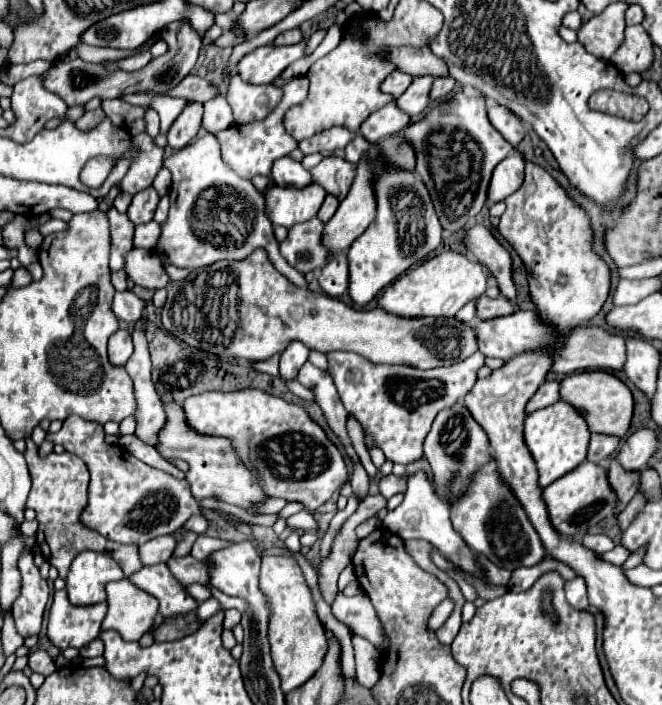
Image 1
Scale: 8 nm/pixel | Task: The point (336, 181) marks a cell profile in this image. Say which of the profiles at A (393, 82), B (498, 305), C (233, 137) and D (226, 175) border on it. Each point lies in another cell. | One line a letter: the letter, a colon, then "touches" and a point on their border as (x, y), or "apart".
A: apart
B: apart
C: apart
D: apart

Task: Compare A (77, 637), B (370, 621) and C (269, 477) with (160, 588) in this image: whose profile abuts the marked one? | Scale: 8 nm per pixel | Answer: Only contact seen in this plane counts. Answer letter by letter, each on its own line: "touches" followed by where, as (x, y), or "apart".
A: apart
B: apart
C: apart

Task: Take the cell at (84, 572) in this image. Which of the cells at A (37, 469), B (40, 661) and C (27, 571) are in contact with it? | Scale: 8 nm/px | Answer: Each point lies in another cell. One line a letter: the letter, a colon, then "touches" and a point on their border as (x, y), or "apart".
A: touches (97, 551)
B: apart
C: apart

